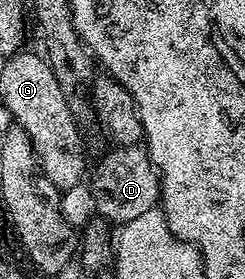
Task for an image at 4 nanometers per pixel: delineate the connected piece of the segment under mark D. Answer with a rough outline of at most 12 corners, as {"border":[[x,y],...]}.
{"border":[[118,146],[91,186],[97,215],[121,227],[156,210],[161,178],[144,146]]}

